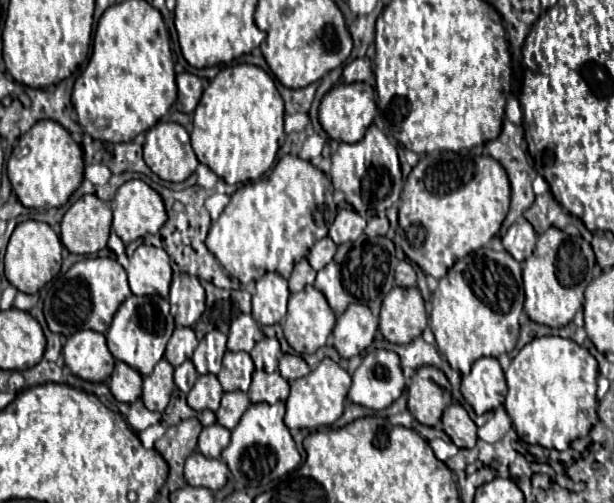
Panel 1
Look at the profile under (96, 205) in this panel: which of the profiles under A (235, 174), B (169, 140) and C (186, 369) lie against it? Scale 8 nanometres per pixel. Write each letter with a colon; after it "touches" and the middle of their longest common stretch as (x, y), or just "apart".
A: apart
B: apart
C: apart

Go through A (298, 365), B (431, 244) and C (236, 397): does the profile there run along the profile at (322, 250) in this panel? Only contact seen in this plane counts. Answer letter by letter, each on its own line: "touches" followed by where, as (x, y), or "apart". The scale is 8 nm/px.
A: apart
B: apart
C: apart

